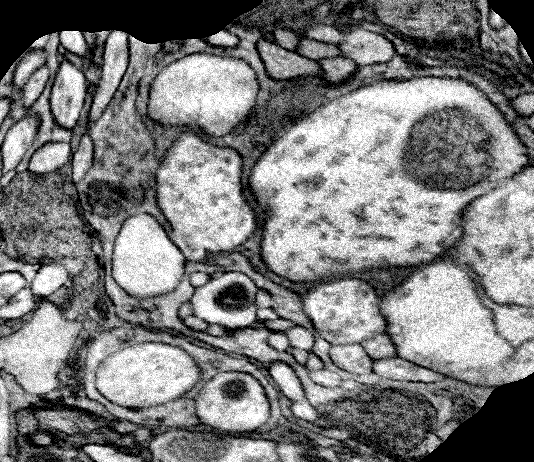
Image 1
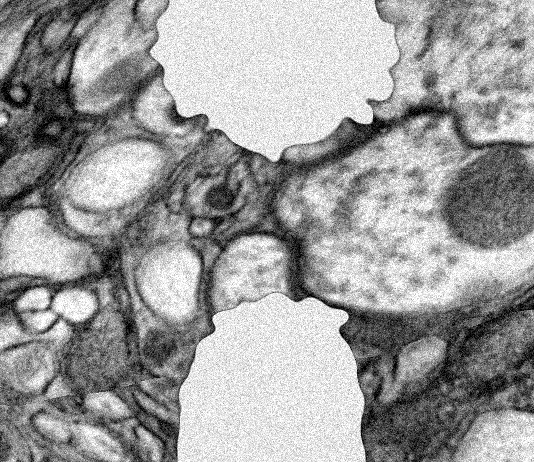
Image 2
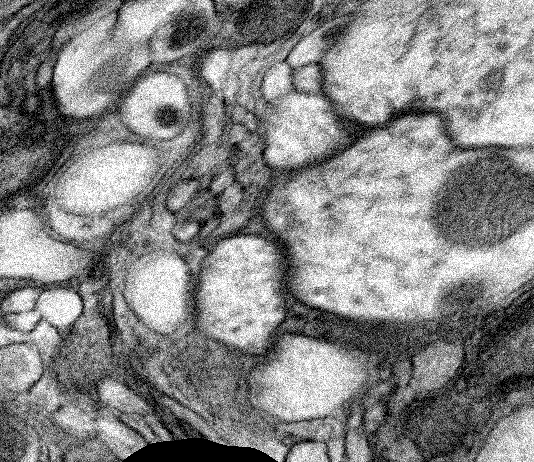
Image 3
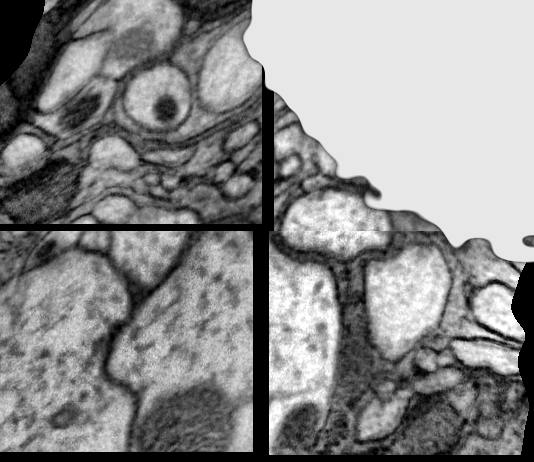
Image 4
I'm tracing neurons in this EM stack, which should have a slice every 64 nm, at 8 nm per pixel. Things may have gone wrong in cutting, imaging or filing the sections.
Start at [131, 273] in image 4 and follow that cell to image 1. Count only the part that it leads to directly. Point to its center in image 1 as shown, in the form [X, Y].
[343, 311]

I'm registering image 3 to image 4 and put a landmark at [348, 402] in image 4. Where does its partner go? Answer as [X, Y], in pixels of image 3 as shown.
[428, 340]

